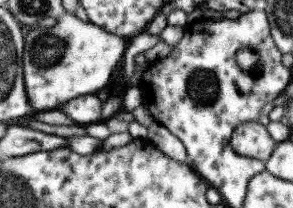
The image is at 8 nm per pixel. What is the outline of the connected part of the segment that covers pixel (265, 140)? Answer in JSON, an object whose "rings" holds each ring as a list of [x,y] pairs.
{"rings":[[[252,121],[236,125],[229,137],[228,144],[240,156],[265,162],[276,143],[263,125]]]}

